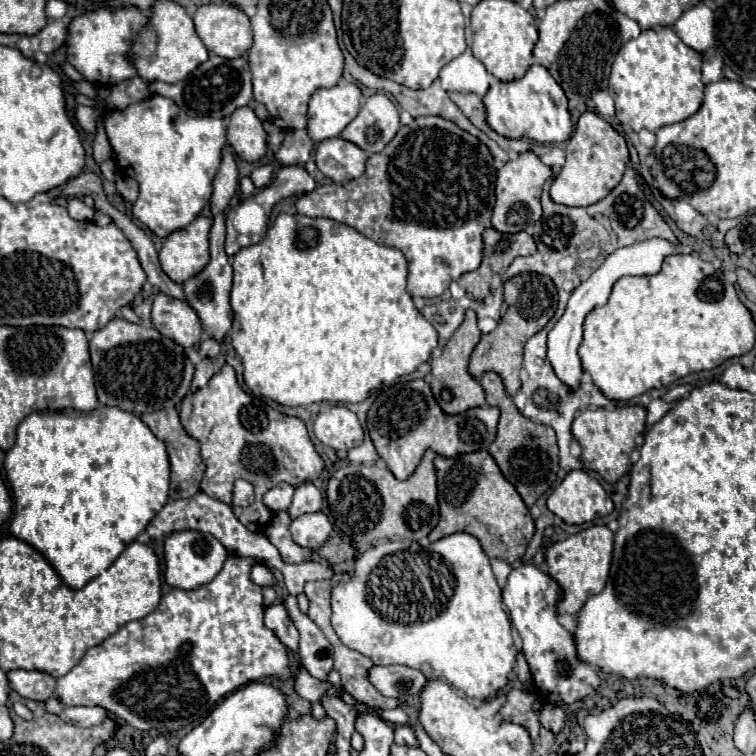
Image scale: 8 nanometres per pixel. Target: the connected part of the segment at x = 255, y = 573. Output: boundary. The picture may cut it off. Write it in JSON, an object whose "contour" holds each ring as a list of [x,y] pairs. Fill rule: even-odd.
{"contour":[[[256,564],[256,566],[252,568],[252,572],[250,572],[250,578],[252,578],[254,584],[258,584],[258,586],[262,586],[262,588],[276,584],[274,574],[272,574],[264,564]]]}

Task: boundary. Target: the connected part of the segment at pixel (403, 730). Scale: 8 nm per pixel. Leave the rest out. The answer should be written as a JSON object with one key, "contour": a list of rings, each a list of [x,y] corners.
{"contour":[[[396,726],[394,732],[396,732],[394,742],[398,746],[420,746],[418,738],[416,738],[416,734],[414,734],[414,730],[410,726]]]}

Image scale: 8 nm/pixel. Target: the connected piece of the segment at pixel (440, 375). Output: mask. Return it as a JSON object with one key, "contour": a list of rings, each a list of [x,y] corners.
{"contour":[[[468,308],[462,326],[456,330],[456,334],[444,346],[442,354],[438,358],[432,358],[432,362],[430,362],[432,376],[434,376],[434,380],[432,380],[430,386],[432,386],[436,402],[440,404],[440,408],[446,414],[460,414],[460,412],[466,412],[468,408],[474,408],[474,406],[486,406],[484,388],[468,372],[468,360],[470,360],[470,354],[472,354],[474,346],[478,344],[480,336],[482,336],[482,332],[476,326],[476,312]]]}

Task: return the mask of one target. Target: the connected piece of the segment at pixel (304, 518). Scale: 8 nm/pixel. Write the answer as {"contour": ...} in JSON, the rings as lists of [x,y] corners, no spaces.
{"contour":[[[314,512],[314,514],[302,514],[296,520],[292,520],[290,524],[290,534],[292,540],[302,546],[302,548],[310,548],[316,550],[320,548],[328,536],[330,536],[330,520],[326,518],[326,514],[322,512]]]}

